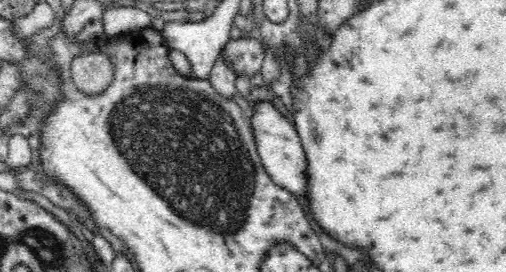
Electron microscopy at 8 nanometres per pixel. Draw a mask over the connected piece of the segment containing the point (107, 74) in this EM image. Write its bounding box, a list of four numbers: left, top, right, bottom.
[72,54,114,95]

